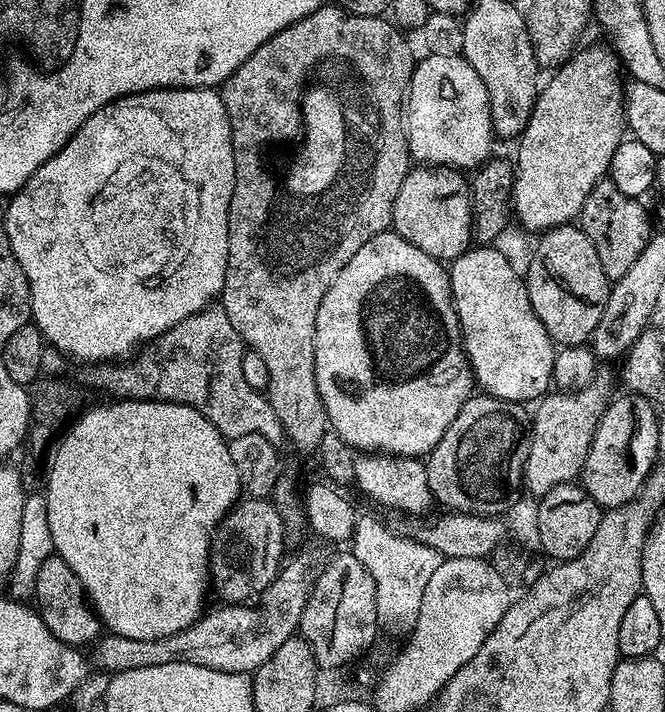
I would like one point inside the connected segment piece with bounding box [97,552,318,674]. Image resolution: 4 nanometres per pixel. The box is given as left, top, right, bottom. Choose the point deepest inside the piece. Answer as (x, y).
(237, 638)

